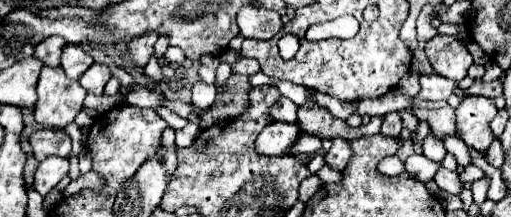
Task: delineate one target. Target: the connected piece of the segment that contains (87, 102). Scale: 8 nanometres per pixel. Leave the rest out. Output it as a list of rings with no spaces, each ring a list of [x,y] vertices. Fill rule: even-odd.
[[[119,92],[114,96],[109,97],[104,94],[99,96],[87,94],[84,99],[83,106],[86,108],[95,109],[99,113],[104,113],[112,109],[114,106],[122,104],[123,101],[125,101],[124,96]]]

